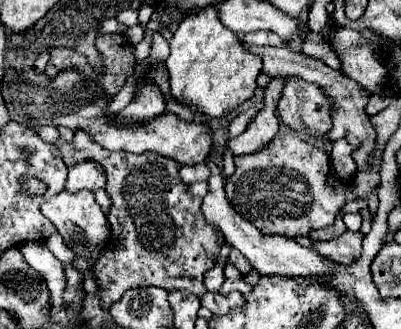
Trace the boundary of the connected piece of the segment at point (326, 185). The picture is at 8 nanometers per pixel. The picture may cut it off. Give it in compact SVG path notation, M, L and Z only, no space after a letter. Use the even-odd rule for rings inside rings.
M277 135L265 149L251 155L233 157L233 161L235 173L225 185L231 207L255 223L263 235L283 235L289 239L307 237L313 229L329 227L343 203L363 197L379 183L375 173L355 173L353 181L359 181L357 193L331 175L329 157L323 149L291 135Z

